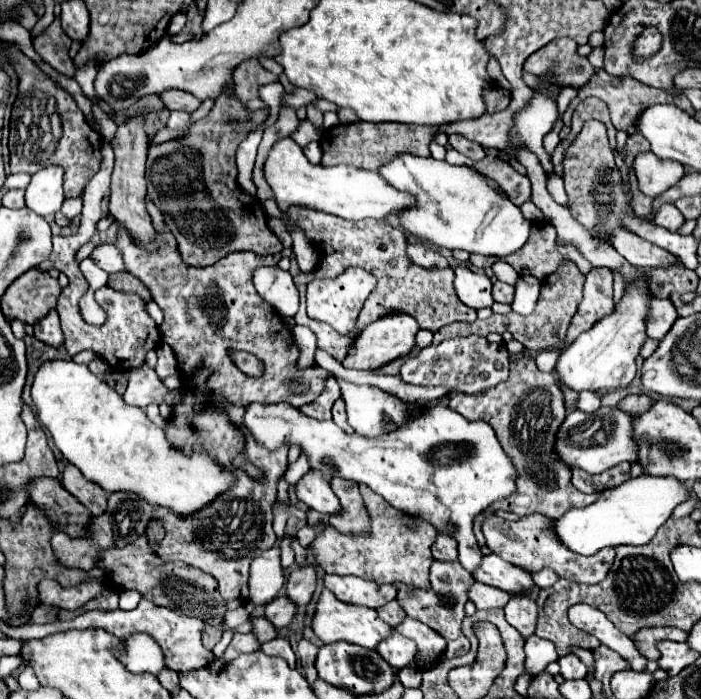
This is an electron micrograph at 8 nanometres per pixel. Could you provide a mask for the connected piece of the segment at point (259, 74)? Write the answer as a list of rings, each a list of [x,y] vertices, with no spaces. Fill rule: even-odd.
[[[257,59],[245,61],[239,65],[237,73],[235,73],[235,95],[239,97],[239,101],[243,105],[247,105],[249,109],[259,109],[265,107],[265,103],[259,99],[257,89],[265,83],[273,83],[277,81],[277,75],[265,71]]]

